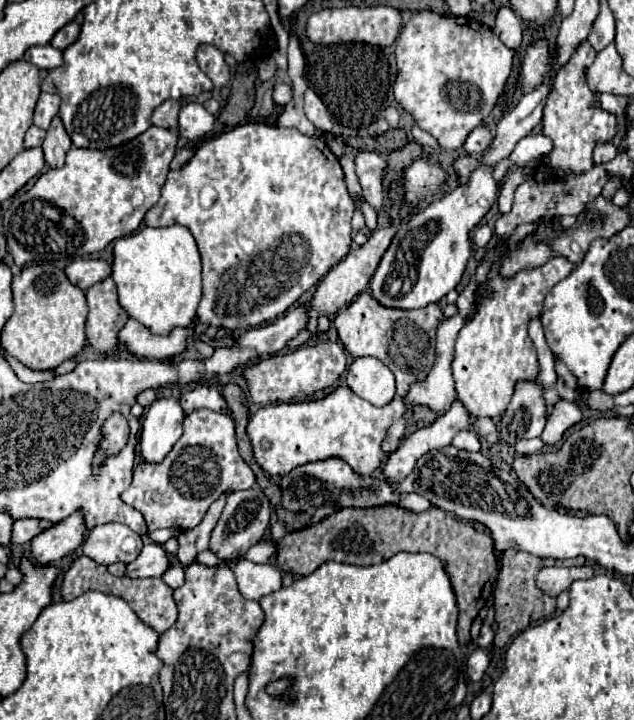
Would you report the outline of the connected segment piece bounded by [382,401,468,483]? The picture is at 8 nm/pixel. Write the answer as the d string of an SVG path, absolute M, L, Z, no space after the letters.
M454 401L450 411L436 419L432 425L426 425L418 431L414 431L406 443L394 453L390 455L390 459L382 465L382 473L386 477L388 483L400 483L416 465L416 461L438 447L446 447L452 443L452 437L462 431L468 429L468 415L462 407L462 403Z

